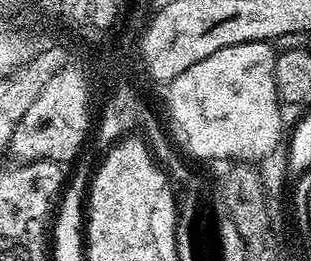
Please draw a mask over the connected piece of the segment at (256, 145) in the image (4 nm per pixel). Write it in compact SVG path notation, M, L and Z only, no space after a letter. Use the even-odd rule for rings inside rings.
M267 42L225 46L190 66L166 85L167 112L171 115L169 132L174 143L181 146L188 157L196 156L199 160L211 162L259 162L255 160L269 155L278 146L285 123L282 118L281 88L277 83L277 52L271 48L274 47Z

